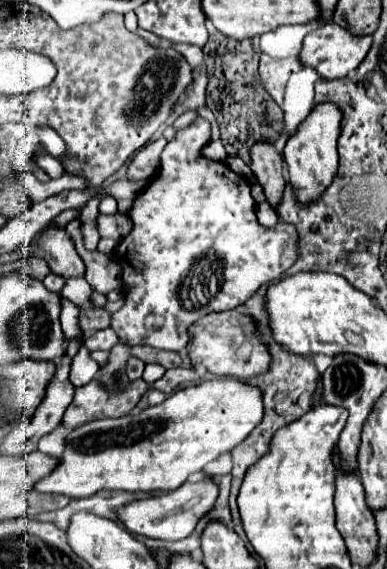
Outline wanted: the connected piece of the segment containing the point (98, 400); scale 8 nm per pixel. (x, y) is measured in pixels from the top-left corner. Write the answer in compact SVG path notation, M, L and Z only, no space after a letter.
M97 379L91 383L77 387L73 403L67 407L63 425L73 431L77 425L89 423L93 419L107 419L107 417L123 417L129 413L143 393L147 393L149 385L143 379L131 383L129 389L121 393L107 393L97 385Z

